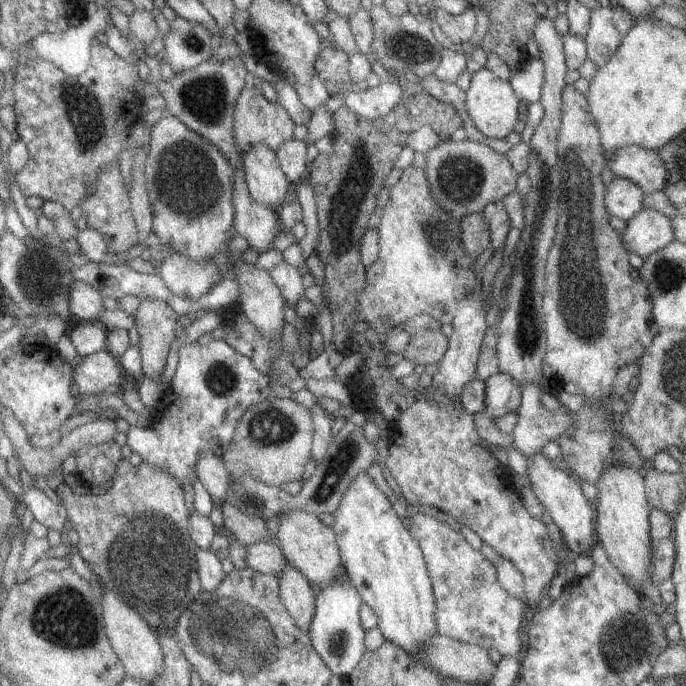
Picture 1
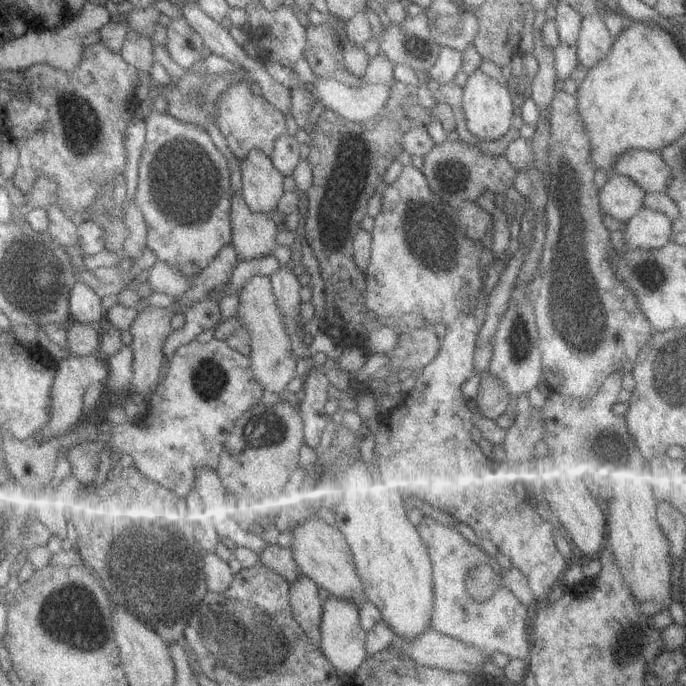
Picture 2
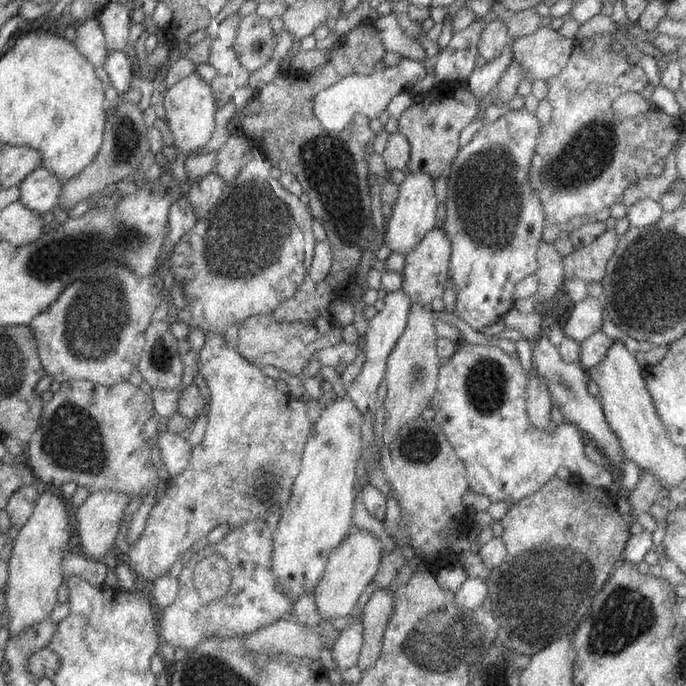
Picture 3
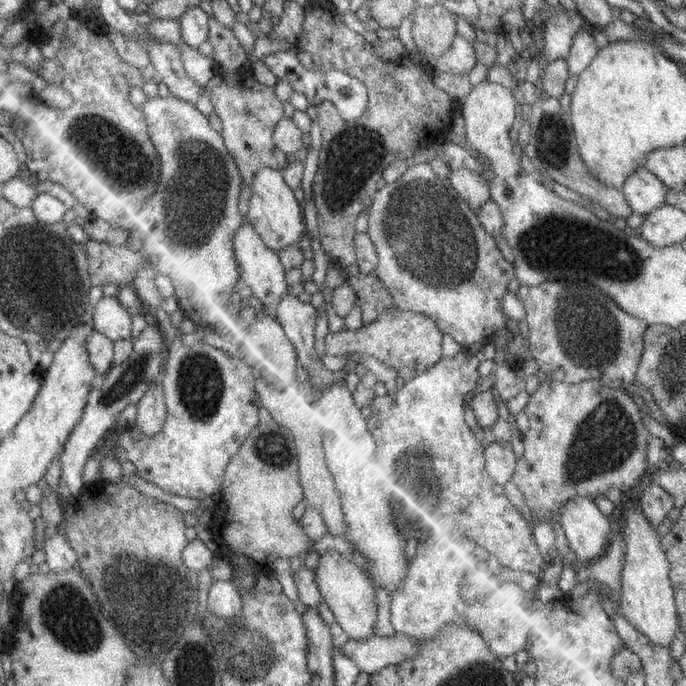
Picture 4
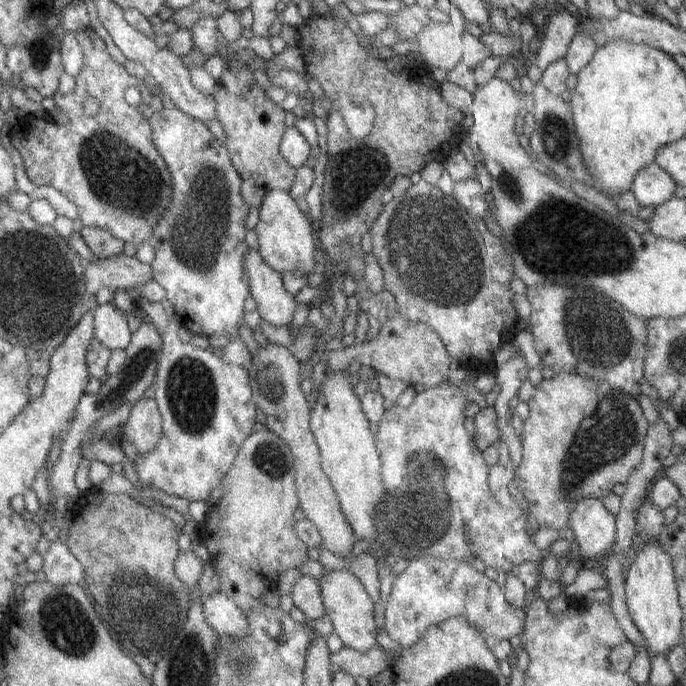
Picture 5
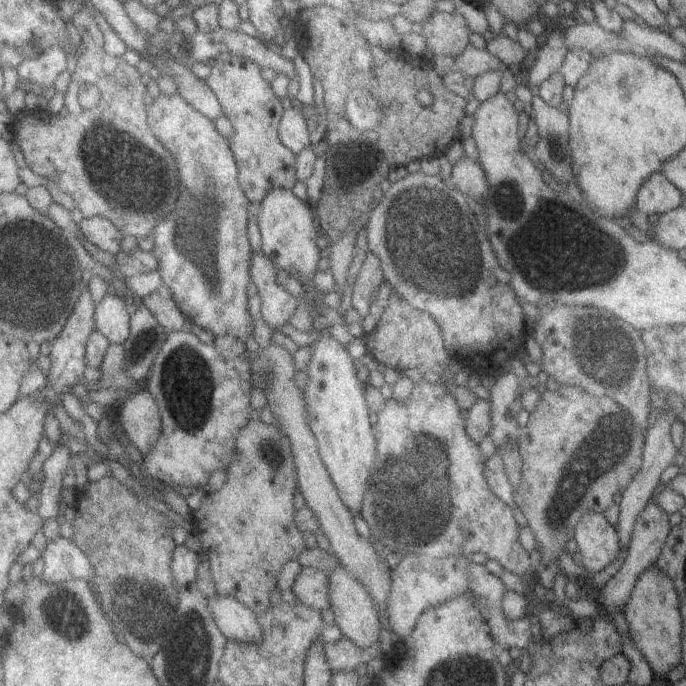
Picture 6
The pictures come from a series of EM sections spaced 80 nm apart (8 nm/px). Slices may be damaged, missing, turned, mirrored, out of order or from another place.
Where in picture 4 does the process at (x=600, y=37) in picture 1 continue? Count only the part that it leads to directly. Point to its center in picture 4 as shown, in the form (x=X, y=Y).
(x=582, y=49)

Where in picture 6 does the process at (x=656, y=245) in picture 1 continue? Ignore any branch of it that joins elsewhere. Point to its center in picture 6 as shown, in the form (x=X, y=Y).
(x=675, y=230)

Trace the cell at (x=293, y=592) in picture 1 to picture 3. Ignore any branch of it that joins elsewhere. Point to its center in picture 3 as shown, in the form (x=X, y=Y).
(x=375, y=615)

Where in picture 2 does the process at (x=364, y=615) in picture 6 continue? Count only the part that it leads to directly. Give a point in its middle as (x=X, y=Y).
(x=323, y=553)

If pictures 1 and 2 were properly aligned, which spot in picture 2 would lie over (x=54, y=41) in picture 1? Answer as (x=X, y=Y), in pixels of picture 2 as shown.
(x=48, y=41)

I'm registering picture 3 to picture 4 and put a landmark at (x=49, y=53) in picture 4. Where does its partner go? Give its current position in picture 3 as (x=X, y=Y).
(x=633, y=64)

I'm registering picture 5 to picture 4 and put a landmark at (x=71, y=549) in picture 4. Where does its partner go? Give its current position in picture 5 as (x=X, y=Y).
(x=67, y=555)

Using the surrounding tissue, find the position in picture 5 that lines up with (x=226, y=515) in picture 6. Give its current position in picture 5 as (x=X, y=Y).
(x=227, y=526)

